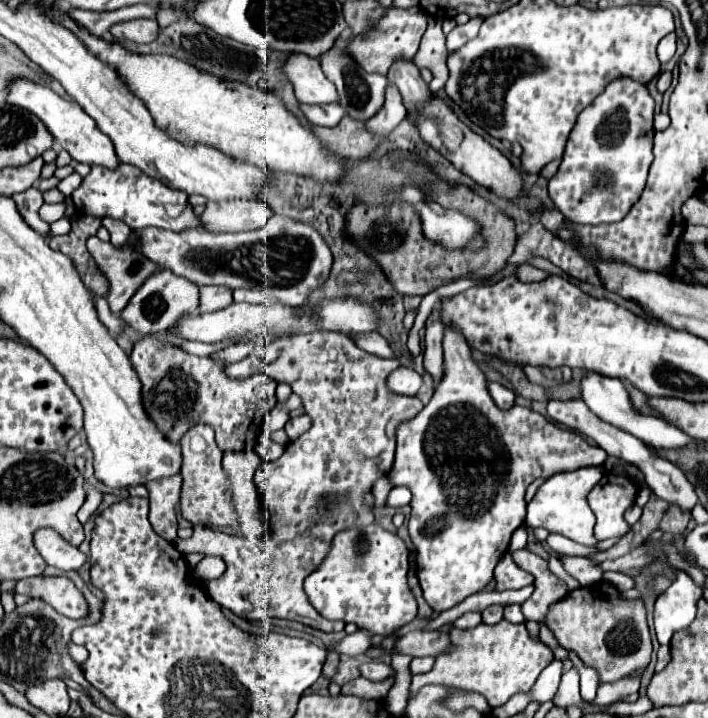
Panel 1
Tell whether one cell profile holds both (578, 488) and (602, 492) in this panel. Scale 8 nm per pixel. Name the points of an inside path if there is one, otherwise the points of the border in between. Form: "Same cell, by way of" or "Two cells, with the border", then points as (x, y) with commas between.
Two cells, with the border (598, 541), (594, 535), (596, 517), (587, 503), (587, 495), (599, 483), (605, 471)

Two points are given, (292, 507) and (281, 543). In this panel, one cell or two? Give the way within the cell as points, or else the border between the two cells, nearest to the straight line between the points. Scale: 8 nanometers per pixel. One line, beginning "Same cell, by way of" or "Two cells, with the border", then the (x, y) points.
Same cell, by way of (279, 524)

